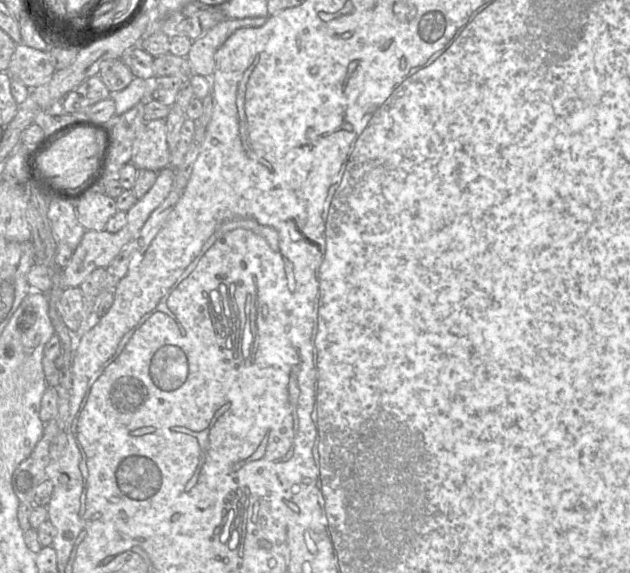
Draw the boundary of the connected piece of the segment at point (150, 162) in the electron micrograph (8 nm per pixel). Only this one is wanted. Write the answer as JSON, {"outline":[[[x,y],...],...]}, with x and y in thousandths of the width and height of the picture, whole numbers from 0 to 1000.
{"outline":[[[262,208],[233,211],[227,218],[211,248],[206,283],[219,295],[244,300],[270,290]]]}

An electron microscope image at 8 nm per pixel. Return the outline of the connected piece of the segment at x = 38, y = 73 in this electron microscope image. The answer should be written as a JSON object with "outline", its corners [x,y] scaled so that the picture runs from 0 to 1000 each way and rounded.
{"outline":[[[37,75],[27,77],[11,122],[19,138],[30,140],[48,155],[71,147],[87,124],[75,91],[49,84]]]}

